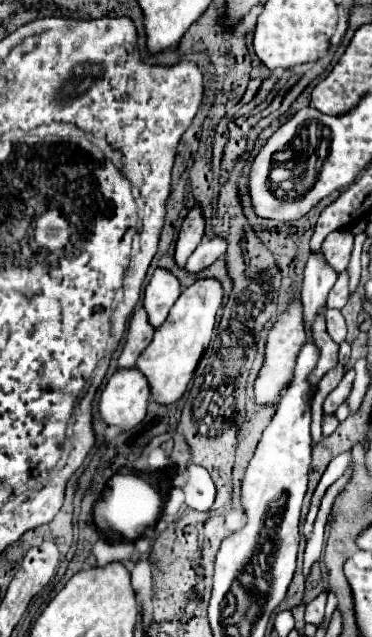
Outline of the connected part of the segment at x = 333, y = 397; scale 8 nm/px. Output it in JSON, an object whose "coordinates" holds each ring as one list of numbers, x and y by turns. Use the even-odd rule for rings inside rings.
{"coordinates":[[349,369,338,384,338,386,327,396,323,403,324,414,333,414,342,404,351,392,353,381,355,378,354,369]]}

